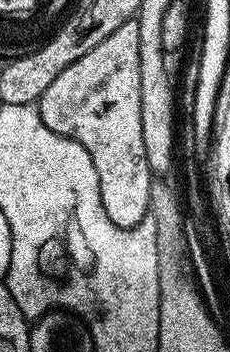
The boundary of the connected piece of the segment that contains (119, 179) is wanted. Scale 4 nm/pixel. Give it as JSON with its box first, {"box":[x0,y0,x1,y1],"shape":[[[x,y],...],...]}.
{"box":[37,19,153,229],"shape":[[[135,19],[121,23],[121,27],[117,27],[117,31],[113,31],[113,35],[109,35],[109,39],[101,39],[101,43],[97,43],[97,47],[93,47],[93,51],[85,51],[85,55],[81,55],[81,59],[69,63],[69,67],[65,67],[65,71],[61,71],[61,75],[57,75],[57,79],[53,79],[53,83],[49,83],[49,87],[39,96],[37,102],[41,119],[45,123],[45,127],[49,127],[49,131],[73,139],[77,143],[81,143],[81,147],[85,147],[85,151],[89,151],[89,159],[93,159],[93,167],[97,171],[99,194],[101,203],[105,207],[105,215],[109,215],[109,219],[113,219],[113,223],[117,223],[117,227],[122,229],[137,229],[141,222],[149,216],[153,184],[153,174],[145,159],[145,143],[141,139],[141,34],[137,31],[137,25],[138,20]]]}

